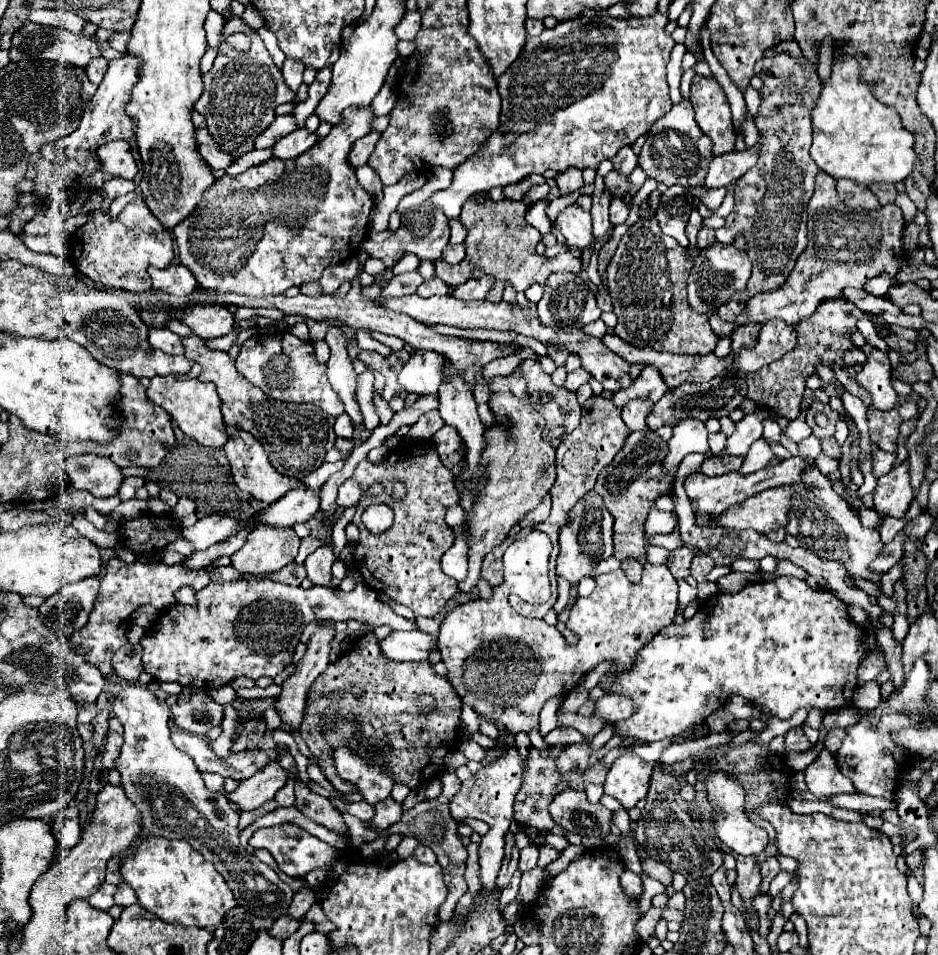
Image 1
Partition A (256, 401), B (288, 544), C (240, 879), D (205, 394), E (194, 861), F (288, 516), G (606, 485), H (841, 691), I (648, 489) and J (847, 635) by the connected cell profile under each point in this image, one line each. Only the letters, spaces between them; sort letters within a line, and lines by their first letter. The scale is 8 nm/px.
A
B
C
D
E
F
G I
H J

